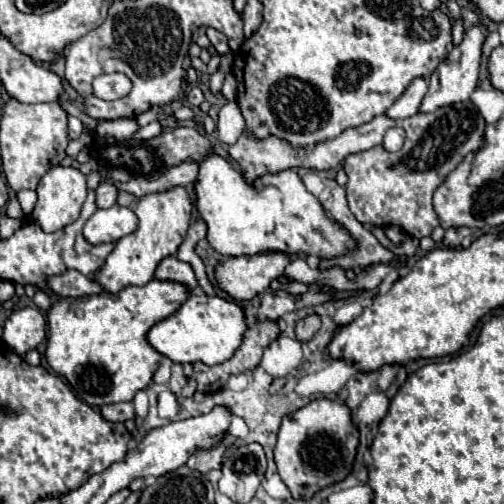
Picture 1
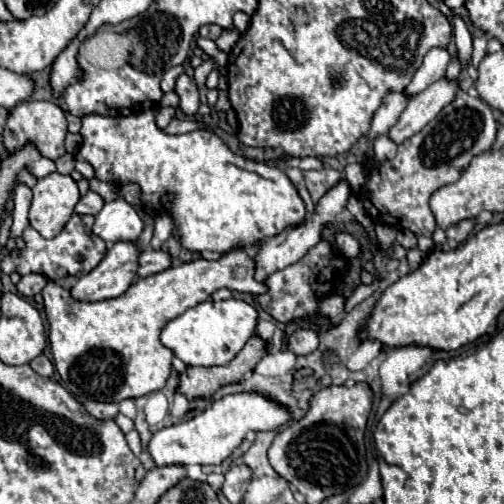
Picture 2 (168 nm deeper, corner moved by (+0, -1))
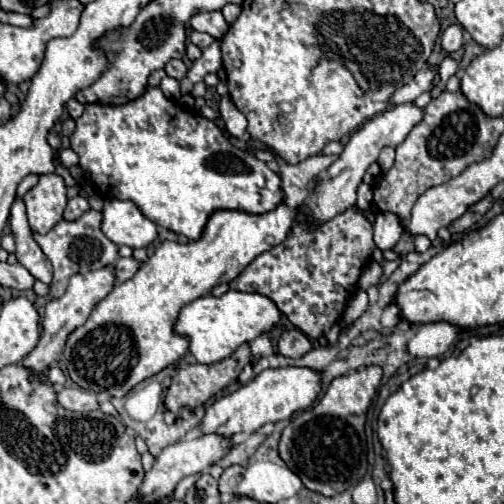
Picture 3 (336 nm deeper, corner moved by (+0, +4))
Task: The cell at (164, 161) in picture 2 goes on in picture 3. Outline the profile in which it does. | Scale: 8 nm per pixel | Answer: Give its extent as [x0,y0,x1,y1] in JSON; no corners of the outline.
[71,88,283,240]

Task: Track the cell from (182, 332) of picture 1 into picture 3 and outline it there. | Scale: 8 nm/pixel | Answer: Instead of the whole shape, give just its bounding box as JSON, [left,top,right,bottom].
[175,290,281,364]

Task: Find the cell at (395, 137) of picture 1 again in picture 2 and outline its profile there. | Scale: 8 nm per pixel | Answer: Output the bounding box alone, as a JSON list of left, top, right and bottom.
[373,135,397,161]

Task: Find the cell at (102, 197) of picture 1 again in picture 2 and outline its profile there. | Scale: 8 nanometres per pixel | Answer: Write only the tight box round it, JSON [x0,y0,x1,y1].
[75,191,105,215]

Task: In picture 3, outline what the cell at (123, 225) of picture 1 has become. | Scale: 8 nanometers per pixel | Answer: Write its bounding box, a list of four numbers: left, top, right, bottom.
[103,200,157,248]

